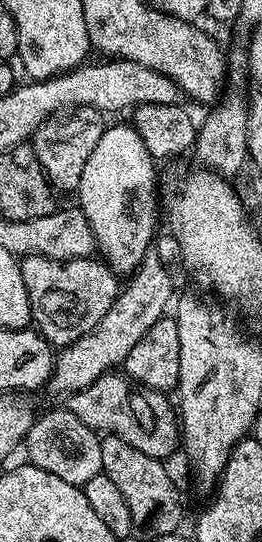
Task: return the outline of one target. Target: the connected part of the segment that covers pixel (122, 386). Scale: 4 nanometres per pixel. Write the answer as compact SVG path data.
M110 371L95 379L95 383L87 388L68 394L67 407L83 419L87 427L131 443L131 447L143 451L143 455L169 459L176 449L178 452L183 434L178 410L174 402L172 405L165 397L168 396L160 389L146 389L120 372Z

